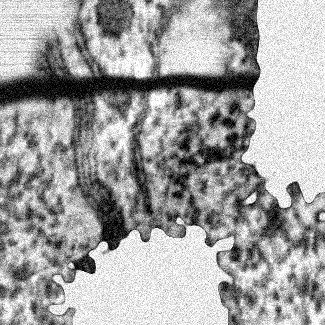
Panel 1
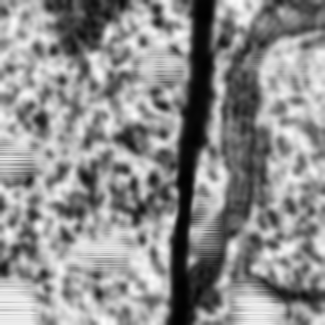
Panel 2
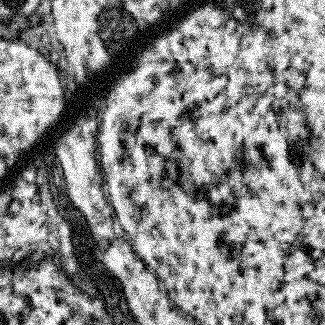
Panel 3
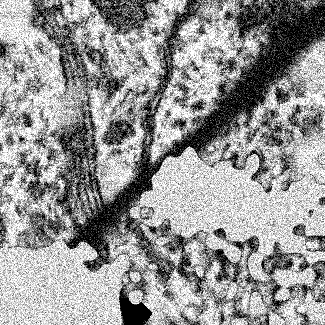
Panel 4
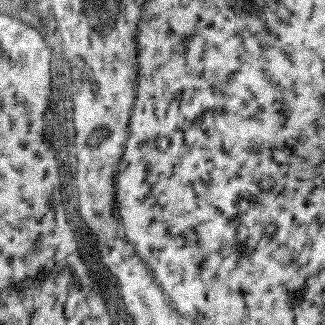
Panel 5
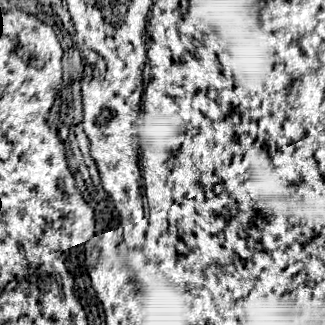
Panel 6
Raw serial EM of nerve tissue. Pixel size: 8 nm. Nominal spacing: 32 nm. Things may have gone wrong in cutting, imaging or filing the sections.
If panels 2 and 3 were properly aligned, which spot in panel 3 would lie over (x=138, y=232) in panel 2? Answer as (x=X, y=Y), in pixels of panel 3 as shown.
(x=193, y=211)

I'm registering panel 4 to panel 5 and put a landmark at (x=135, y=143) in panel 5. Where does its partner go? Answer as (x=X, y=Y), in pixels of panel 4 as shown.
(x=158, y=142)

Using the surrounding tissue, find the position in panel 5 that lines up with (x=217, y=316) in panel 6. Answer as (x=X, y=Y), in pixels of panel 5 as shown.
(x=210, y=308)

